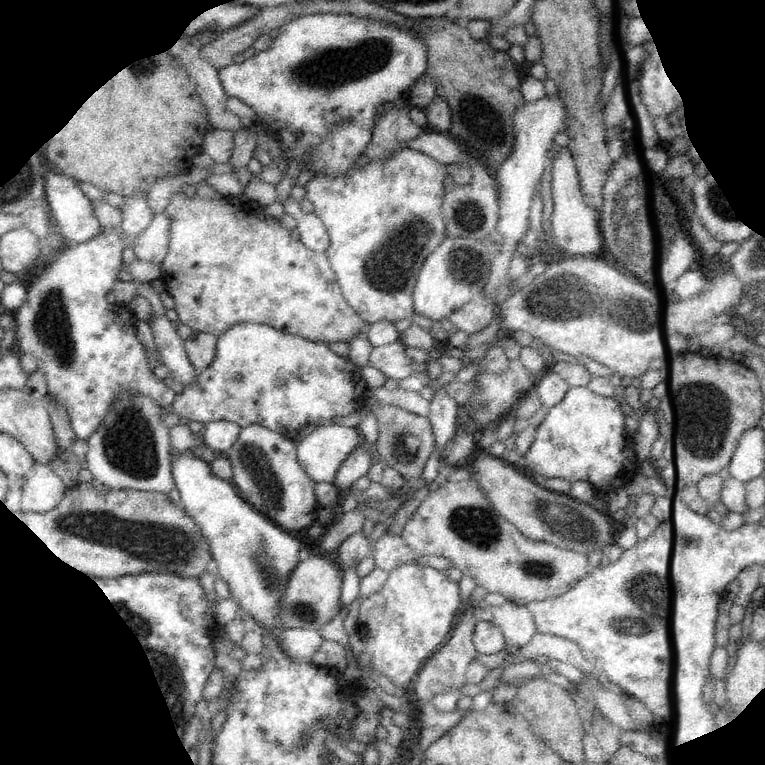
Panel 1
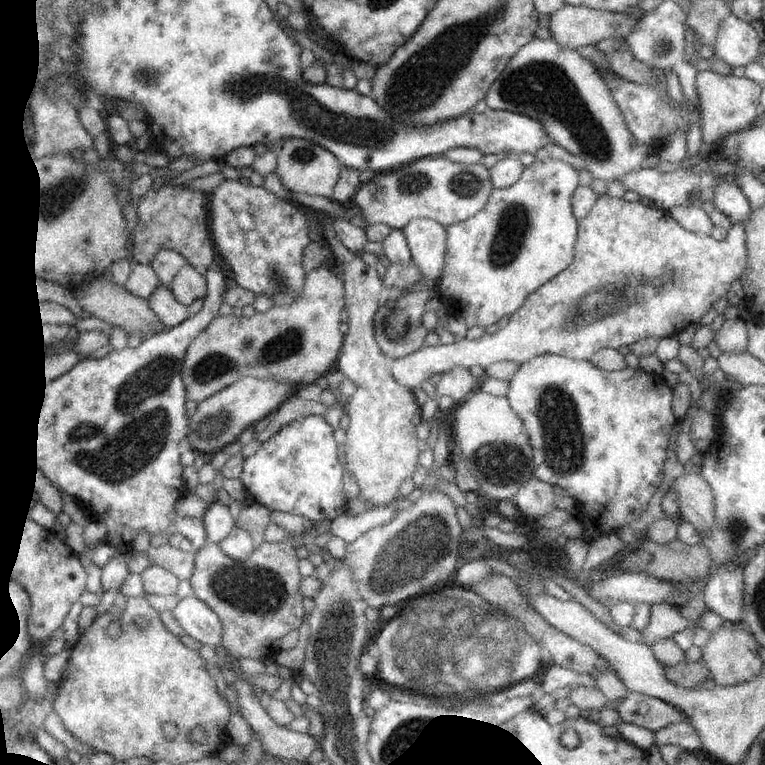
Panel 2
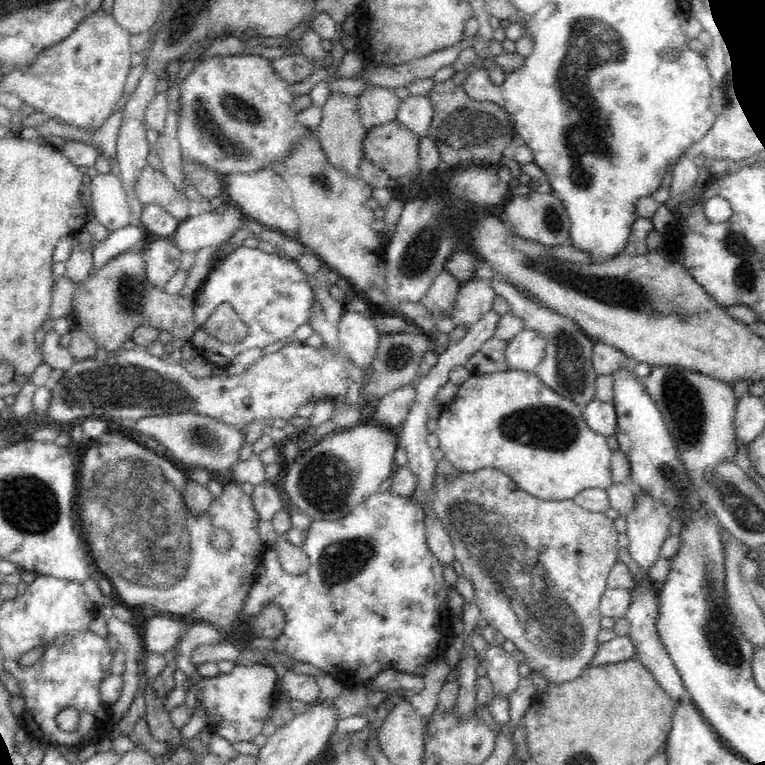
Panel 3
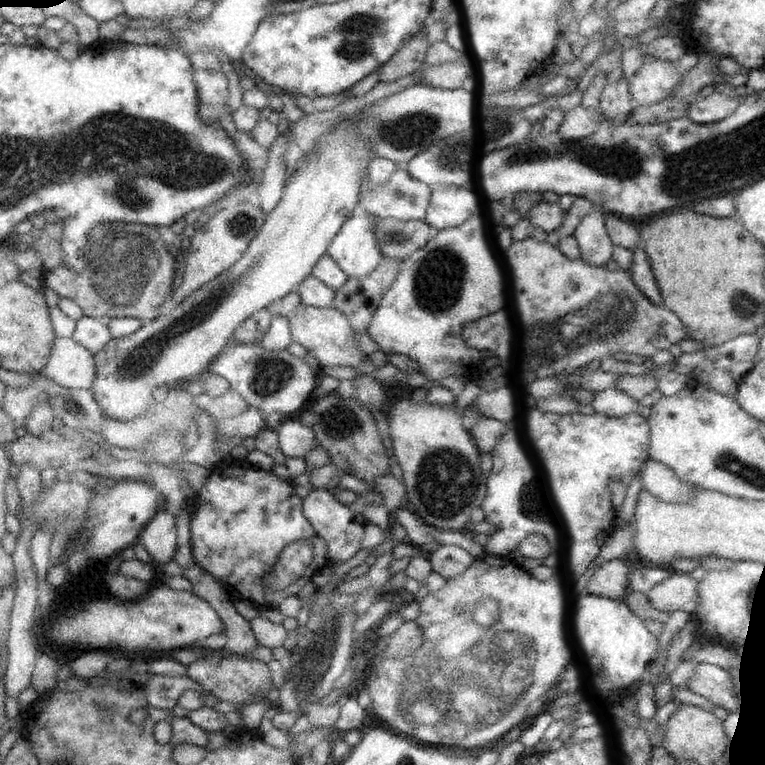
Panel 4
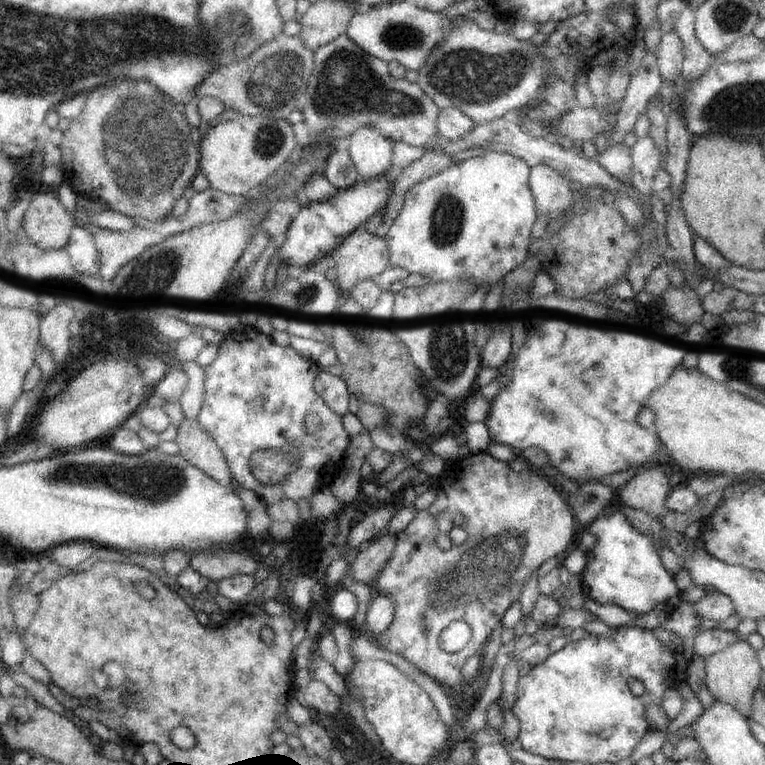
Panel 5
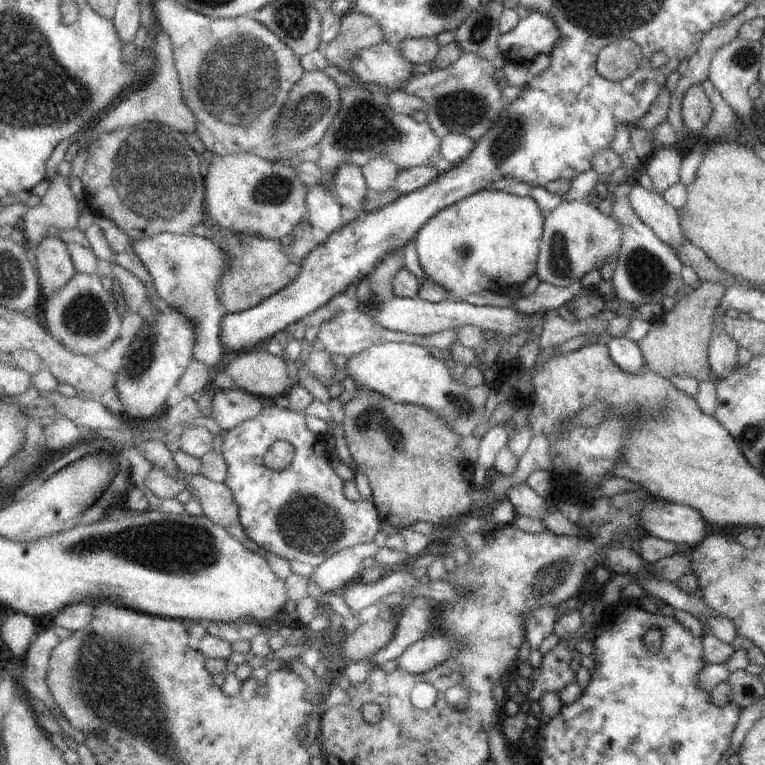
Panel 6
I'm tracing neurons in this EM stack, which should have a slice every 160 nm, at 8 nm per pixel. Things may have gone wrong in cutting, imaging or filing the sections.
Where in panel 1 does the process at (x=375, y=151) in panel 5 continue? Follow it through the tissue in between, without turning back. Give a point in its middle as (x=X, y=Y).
(x=319, y=453)

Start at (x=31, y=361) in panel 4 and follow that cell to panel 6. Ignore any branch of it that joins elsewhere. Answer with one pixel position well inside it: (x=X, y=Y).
(x=57, y=268)

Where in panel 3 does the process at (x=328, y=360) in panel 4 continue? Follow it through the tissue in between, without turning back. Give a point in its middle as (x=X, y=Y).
(x=474, y=300)

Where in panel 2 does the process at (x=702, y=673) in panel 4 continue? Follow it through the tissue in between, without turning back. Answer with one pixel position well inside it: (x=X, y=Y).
(x=750, y=473)

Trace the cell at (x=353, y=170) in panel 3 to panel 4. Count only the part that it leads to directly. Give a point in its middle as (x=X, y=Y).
(x=179, y=410)

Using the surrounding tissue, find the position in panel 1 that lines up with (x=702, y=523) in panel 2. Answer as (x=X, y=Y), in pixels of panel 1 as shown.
(x=408, y=76)

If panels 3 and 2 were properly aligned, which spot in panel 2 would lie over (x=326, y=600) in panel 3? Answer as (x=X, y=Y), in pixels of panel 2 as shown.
(x=602, y=484)

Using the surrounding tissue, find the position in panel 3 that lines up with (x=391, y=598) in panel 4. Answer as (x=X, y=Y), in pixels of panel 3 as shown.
(x=219, y=450)

